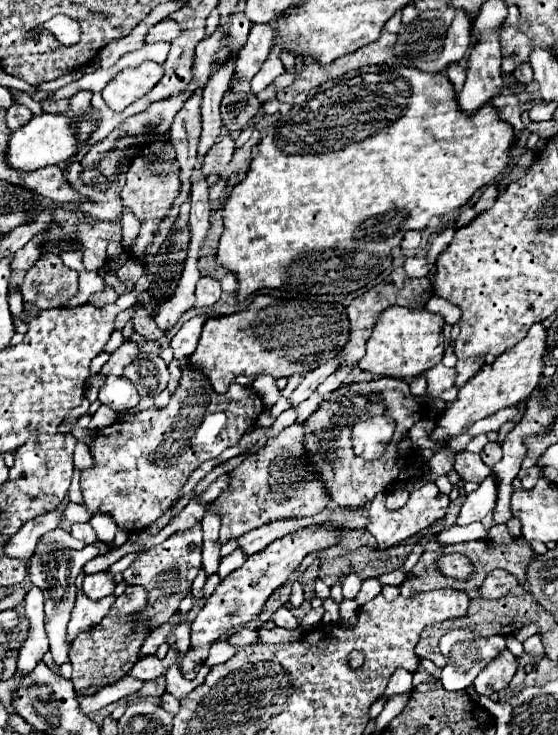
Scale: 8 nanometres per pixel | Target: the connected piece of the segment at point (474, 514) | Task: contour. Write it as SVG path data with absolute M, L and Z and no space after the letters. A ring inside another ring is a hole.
M491 473L489 477L485 477L485 481L479 485L479 489L475 489L473 493L467 495L457 525L467 525L473 521L481 521L487 513L491 513L495 509L495 501L497 501L497 477Z

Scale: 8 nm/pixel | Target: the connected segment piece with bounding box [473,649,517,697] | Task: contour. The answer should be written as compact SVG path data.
M503 649L497 657L493 657L487 667L477 675L477 679L473 681L473 687L479 695L491 695L495 691L503 691L511 677L517 671L517 659L509 649Z

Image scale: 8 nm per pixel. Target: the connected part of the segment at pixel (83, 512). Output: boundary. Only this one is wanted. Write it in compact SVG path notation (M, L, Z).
M67 503L65 509L63 509L67 521L73 523L84 523L91 519L91 515L87 513L87 509L83 505L77 505L77 503Z

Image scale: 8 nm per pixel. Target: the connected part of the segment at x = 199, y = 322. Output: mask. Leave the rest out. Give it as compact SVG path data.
M195 315L191 317L189 321L183 323L183 327L175 333L175 337L171 339L171 347L173 347L173 355L175 359L183 359L187 355L191 355L197 347L197 341L199 341L199 335L201 335L201 329L205 325L209 315Z

